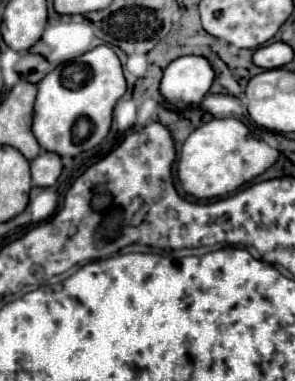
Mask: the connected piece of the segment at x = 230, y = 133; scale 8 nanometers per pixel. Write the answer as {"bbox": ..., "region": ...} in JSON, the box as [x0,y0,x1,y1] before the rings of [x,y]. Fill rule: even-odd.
{"bbox":[177,118,279,200],"region":[[[219,118],[199,126],[183,142],[177,160],[177,178],[181,188],[193,198],[211,200],[235,192],[245,182],[263,174],[277,158],[279,152],[267,146],[263,140],[255,138],[241,120]]]}

